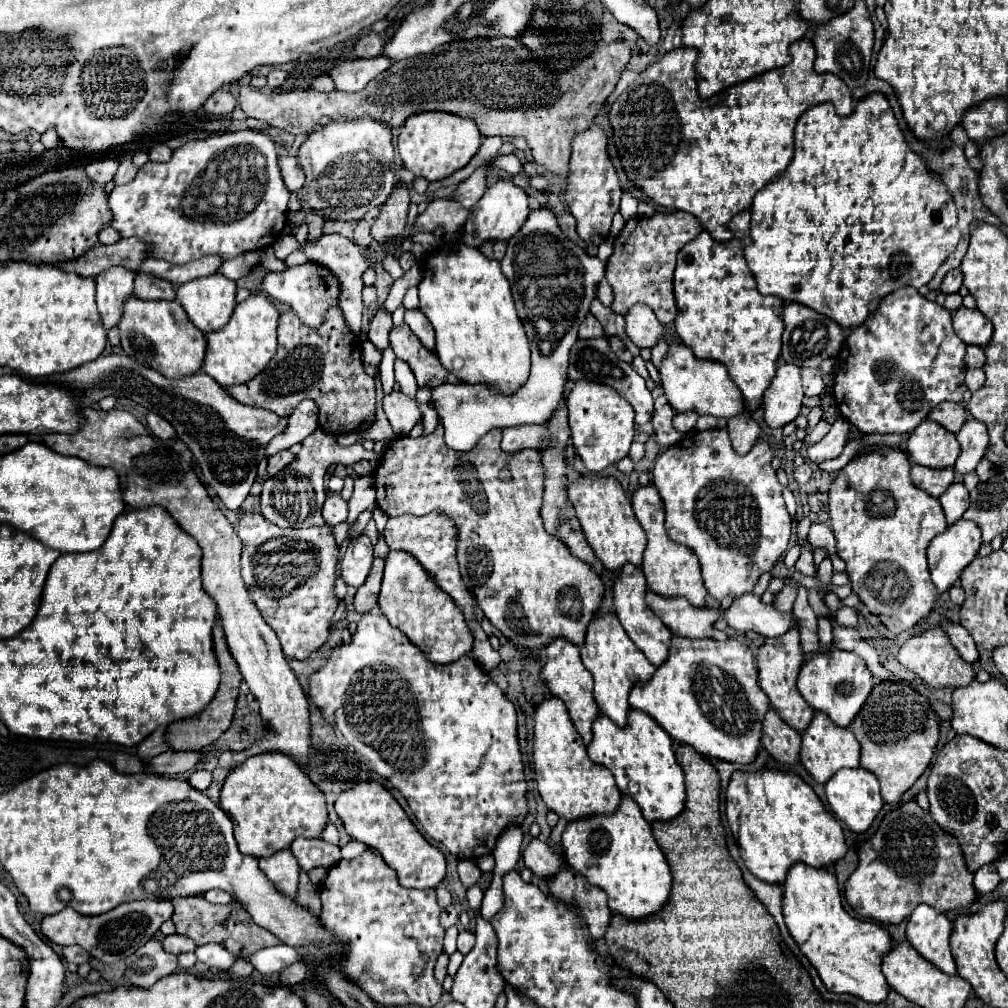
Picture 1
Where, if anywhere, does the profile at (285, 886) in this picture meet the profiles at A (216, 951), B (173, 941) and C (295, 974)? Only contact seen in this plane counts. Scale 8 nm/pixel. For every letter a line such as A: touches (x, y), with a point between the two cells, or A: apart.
A: apart
B: apart
C: apart

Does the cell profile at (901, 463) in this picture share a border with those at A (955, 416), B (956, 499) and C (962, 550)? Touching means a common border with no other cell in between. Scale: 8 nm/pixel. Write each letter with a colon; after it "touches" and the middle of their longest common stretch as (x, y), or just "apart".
A: apart
B: touches (943, 512)
C: touches (927, 560)

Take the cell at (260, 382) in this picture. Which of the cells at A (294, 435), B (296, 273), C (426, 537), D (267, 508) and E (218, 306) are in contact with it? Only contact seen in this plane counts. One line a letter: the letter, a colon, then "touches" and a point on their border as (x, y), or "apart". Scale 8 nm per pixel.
A: touches (316, 405)
B: touches (303, 321)
C: apart
D: touches (328, 431)
E: apart

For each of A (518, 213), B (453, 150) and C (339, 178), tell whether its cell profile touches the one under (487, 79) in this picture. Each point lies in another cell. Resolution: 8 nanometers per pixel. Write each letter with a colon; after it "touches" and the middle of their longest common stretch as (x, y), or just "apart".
A: apart
B: touches (448, 113)
C: touches (363, 116)

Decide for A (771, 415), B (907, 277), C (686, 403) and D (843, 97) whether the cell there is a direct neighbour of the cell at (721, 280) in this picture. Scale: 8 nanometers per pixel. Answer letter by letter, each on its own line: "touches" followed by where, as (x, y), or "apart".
A: touches (767, 386)
B: touches (750, 268)
C: touches (724, 367)
D: touches (729, 228)

